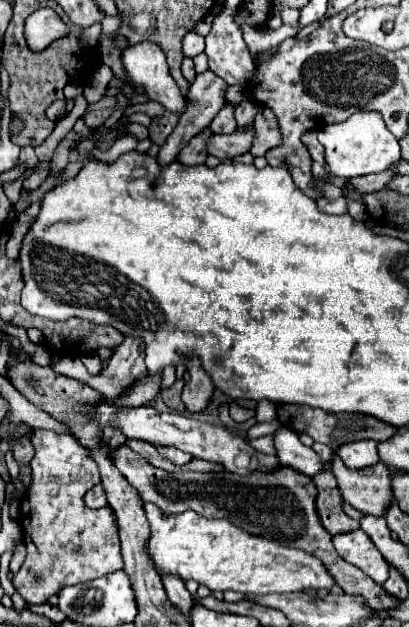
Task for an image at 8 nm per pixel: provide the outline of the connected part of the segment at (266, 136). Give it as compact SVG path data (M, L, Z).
M259 106L257 118L253 122L253 130L255 130L255 140L249 150L253 156L263 156L269 148L275 148L281 144L281 134L277 132L279 128L273 122L273 112L269 108Z

